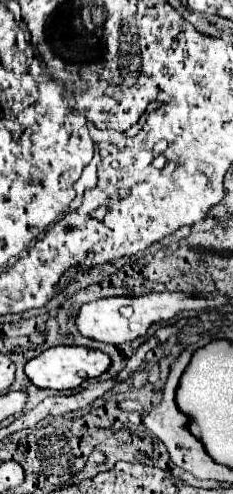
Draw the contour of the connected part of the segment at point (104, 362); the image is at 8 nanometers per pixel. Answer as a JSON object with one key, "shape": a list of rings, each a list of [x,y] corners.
{"shape":[[[52,347],[46,349],[44,353],[40,353],[38,357],[30,359],[24,367],[26,377],[30,379],[30,383],[38,389],[76,389],[82,385],[82,381],[92,379],[102,375],[106,369],[110,367],[110,357],[102,351],[94,351],[94,349],[86,349],[86,347]]]}

